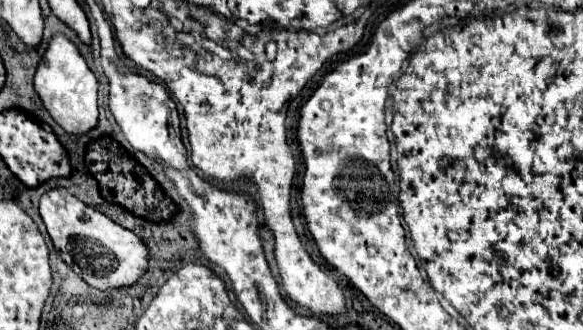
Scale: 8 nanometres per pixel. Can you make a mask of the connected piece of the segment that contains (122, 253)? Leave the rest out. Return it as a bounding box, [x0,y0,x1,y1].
[39,187,147,291]

